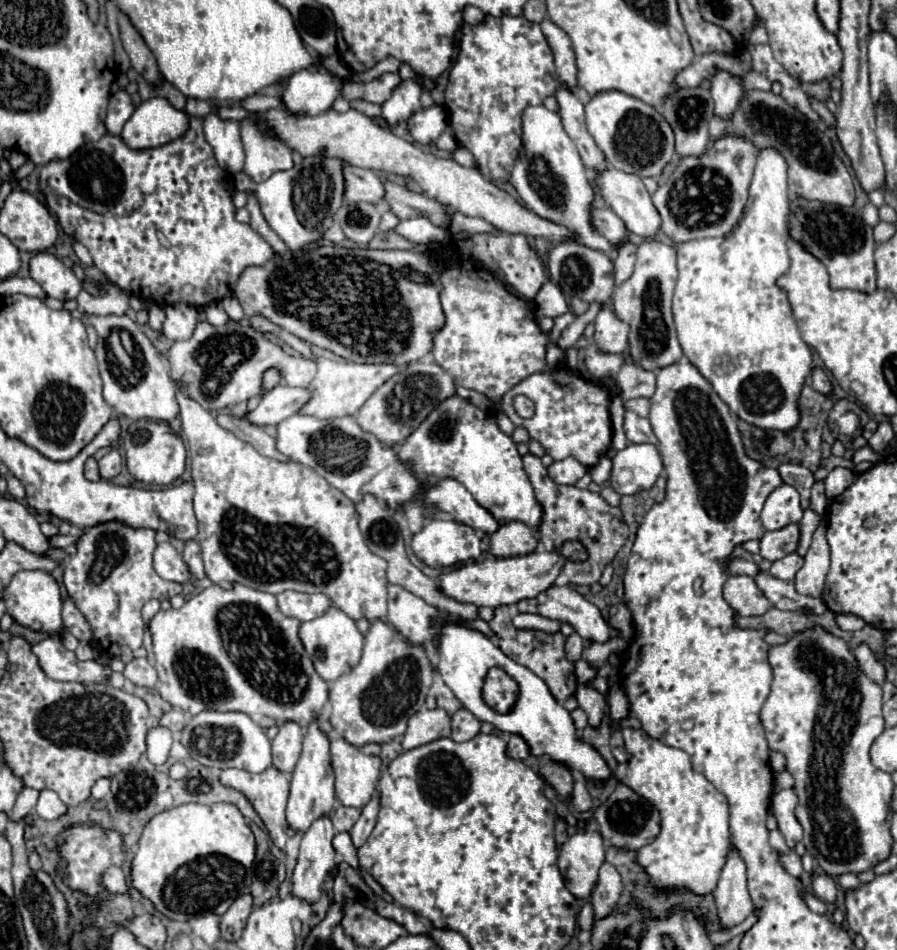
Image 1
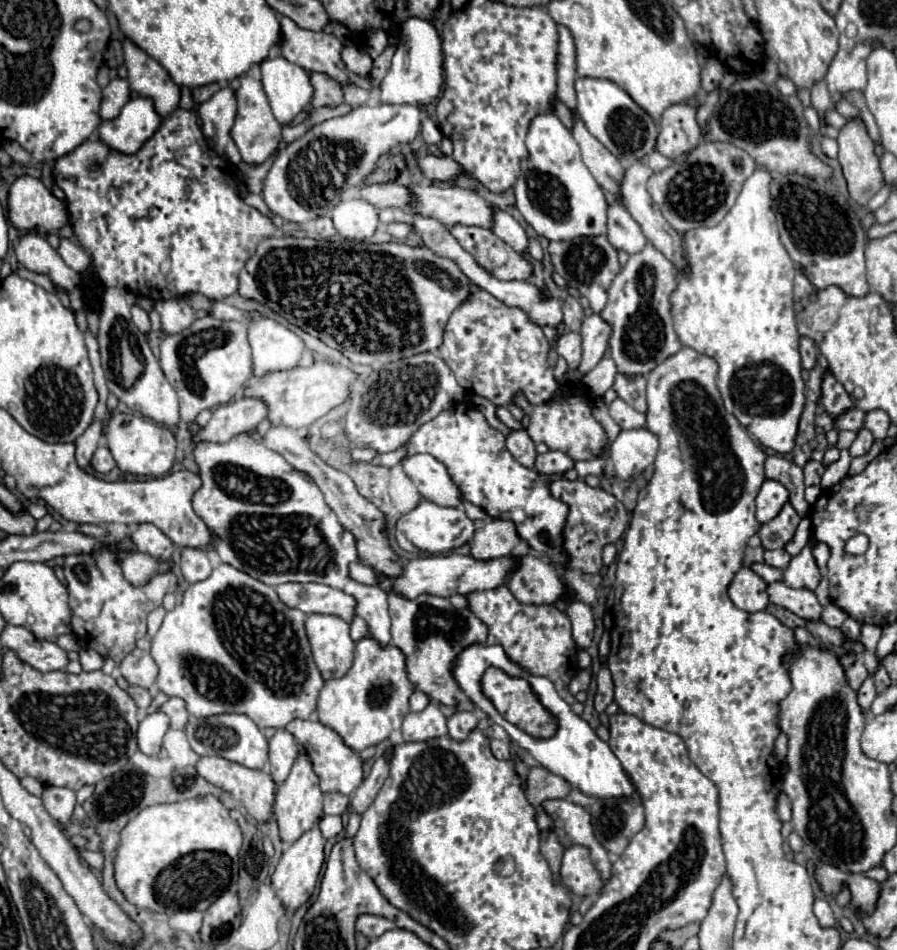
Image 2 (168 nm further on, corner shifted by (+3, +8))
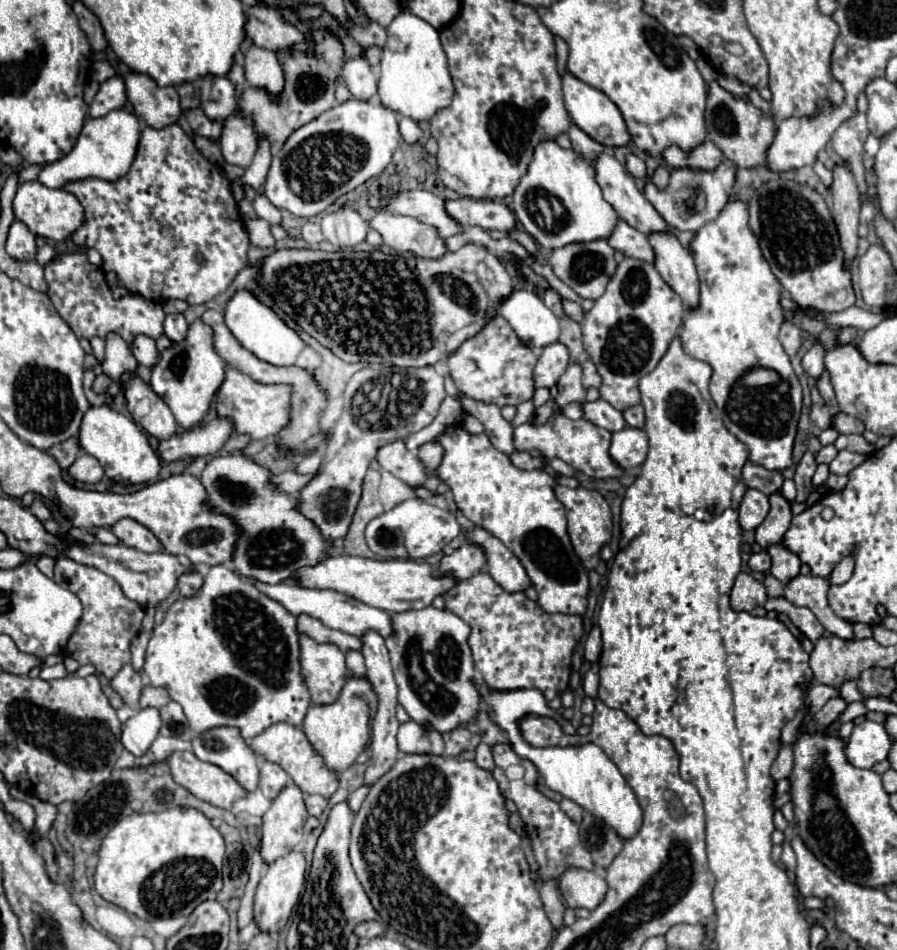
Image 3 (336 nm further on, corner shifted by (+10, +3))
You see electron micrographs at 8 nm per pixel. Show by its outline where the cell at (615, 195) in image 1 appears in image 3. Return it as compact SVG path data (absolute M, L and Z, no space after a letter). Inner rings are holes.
M650 233L648 239L656 253L654 267L680 295L684 309L694 309L694 305L698 305L698 275L692 255L672 233Z

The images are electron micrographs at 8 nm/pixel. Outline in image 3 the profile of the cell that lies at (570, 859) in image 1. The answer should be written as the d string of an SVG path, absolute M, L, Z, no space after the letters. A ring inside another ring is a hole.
M568 869L558 883L558 889L566 901L568 907L584 907L584 909L596 909L606 895L606 879L598 877L594 871L584 869Z

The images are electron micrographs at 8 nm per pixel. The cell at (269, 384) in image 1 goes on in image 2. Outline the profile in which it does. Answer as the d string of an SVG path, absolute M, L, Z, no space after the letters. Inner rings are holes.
M249 314L249 344L253 350L253 374L265 376L265 372L291 370L299 364L303 352L303 340L289 328Z

